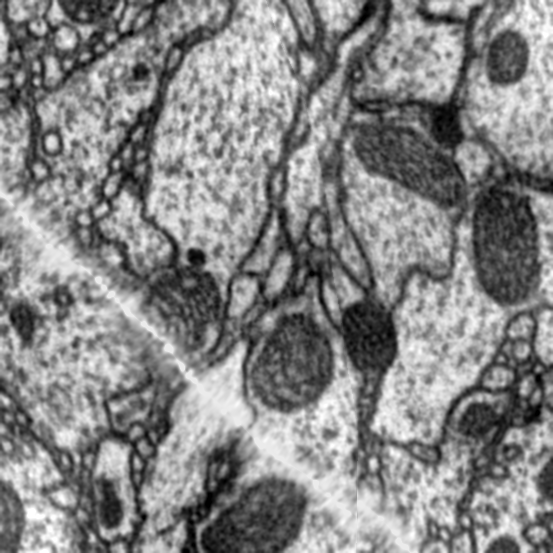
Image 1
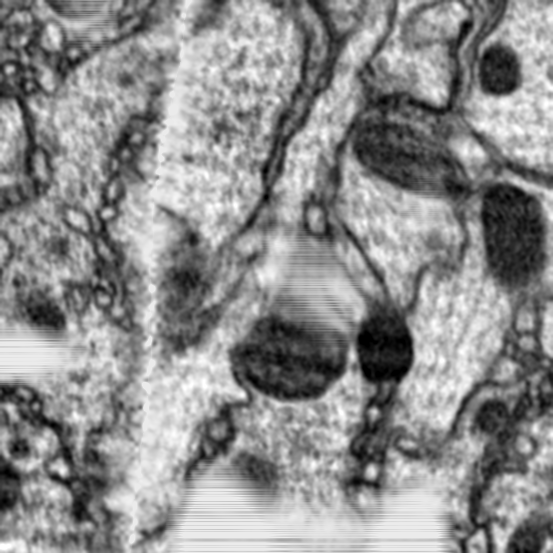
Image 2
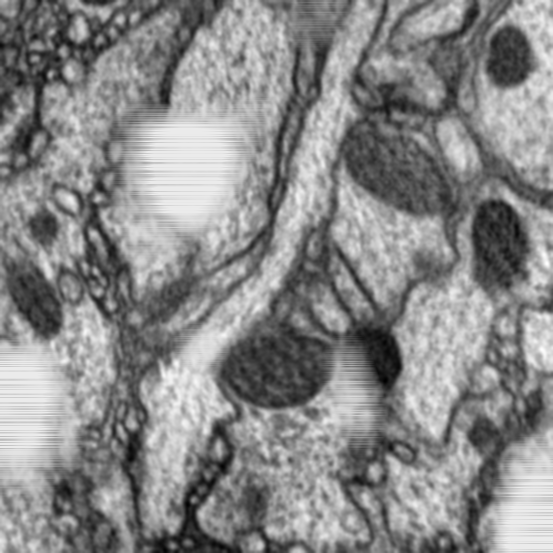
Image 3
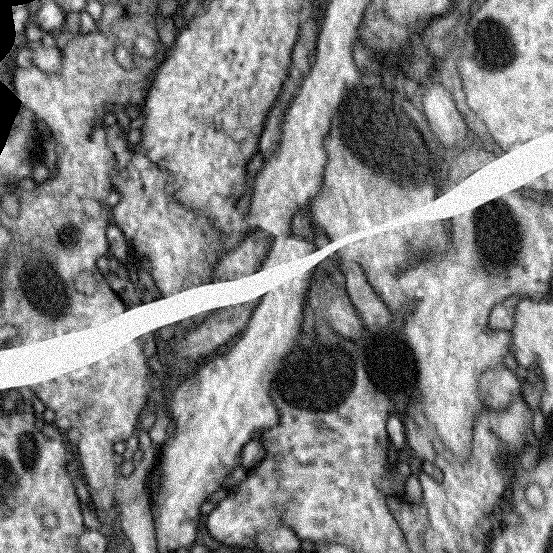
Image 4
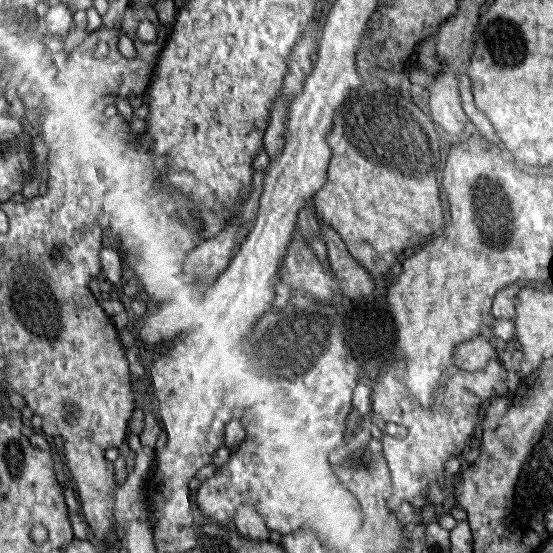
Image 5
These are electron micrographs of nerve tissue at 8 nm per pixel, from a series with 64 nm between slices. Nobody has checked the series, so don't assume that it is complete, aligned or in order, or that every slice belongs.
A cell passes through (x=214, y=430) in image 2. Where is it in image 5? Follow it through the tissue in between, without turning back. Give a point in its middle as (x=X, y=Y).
(x=237, y=435)

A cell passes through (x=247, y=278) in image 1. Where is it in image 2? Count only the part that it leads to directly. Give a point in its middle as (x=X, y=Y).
(x=224, y=279)

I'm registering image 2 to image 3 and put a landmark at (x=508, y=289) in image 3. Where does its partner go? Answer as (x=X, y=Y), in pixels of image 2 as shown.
(x=524, y=274)

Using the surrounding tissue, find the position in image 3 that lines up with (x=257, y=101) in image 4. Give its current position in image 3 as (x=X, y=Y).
(x=269, y=120)

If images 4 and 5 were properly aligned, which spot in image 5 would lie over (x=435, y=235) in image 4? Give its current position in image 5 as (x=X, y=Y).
(x=435, y=218)

